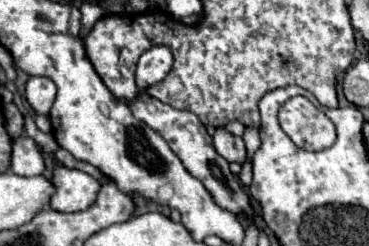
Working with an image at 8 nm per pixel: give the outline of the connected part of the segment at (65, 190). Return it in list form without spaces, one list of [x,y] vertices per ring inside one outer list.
[[[60,166],[54,170],[52,182],[56,186],[56,192],[50,200],[50,206],[58,212],[88,210],[98,198],[100,182],[80,170]]]

